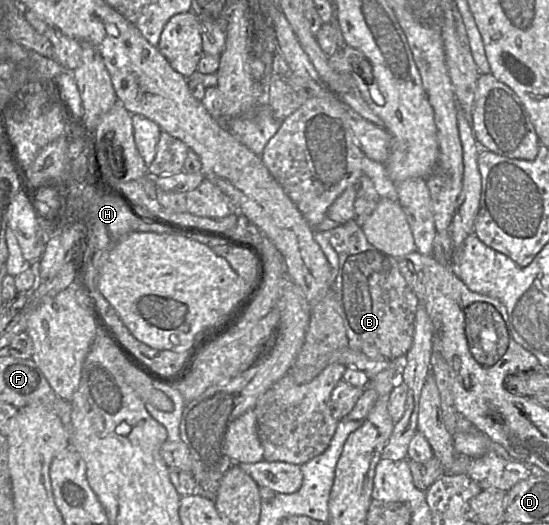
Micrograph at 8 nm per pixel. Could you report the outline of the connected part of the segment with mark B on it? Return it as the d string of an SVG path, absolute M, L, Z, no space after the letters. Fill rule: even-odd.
M354 220L331 229L329 240L339 258L333 292L340 306L340 315L346 329L348 346L361 351L372 359L403 359L412 345L419 300L402 276L397 258L383 253L371 245L362 227Z

